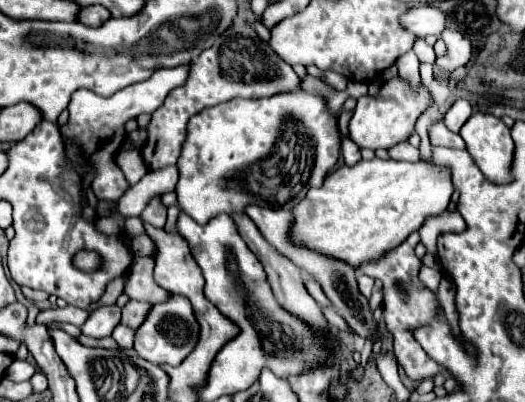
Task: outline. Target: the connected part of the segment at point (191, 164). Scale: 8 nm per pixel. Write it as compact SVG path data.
M294 90L258 100L232 98L228 102L204 108L188 120L188 134L176 164L180 172L176 184L178 208L200 224L206 224L210 218L222 212L242 214L250 204L272 208L268 200L260 198L258 174L248 174L248 168L272 152L278 142L278 130L288 116L294 116L298 130L312 138L316 158L308 184L316 188L322 186L326 174L336 166L340 156L340 134L336 132L338 116L328 110L322 96Z

